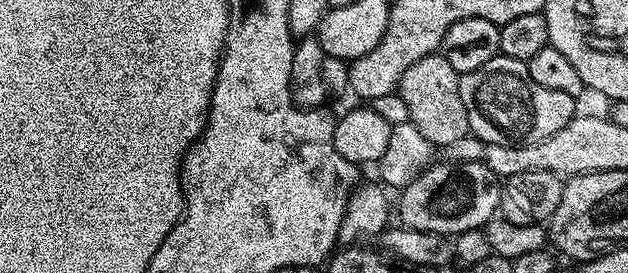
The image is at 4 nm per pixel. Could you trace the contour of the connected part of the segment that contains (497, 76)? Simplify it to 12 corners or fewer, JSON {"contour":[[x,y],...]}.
{"contour":[[500,53],[461,75],[470,132],[526,147],[559,133],[574,96]]}

